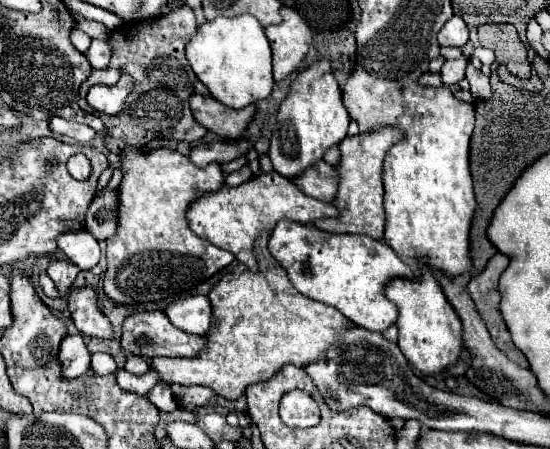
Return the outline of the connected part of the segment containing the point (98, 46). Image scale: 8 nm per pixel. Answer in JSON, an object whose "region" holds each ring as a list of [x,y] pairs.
{"region":[[[92,40],[84,56],[88,56],[92,68],[104,68],[110,62],[110,46],[106,44],[106,40]]]}

